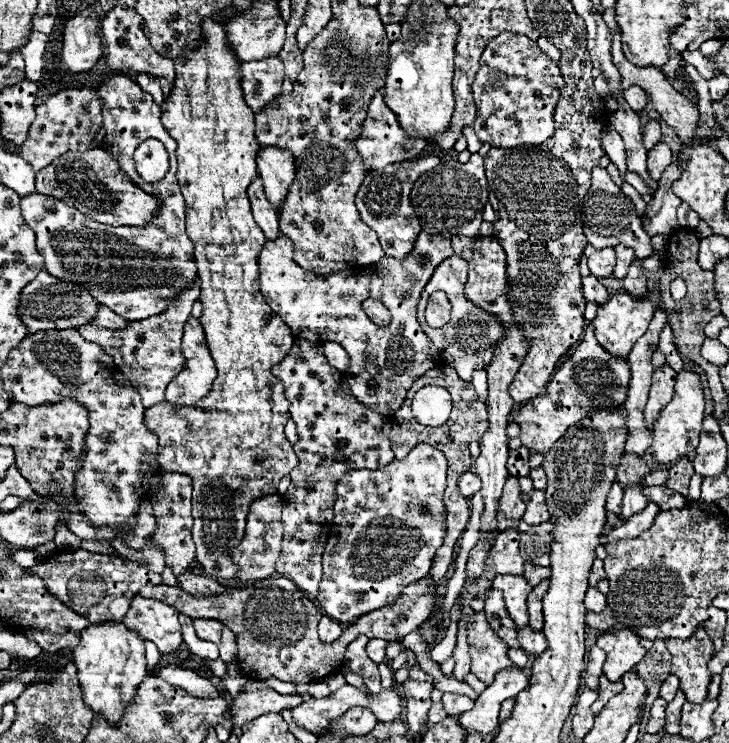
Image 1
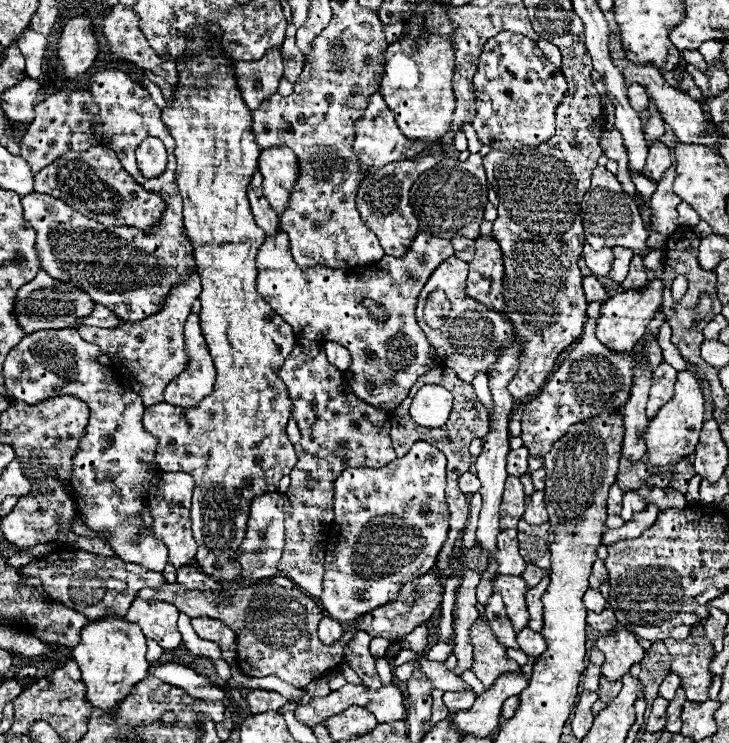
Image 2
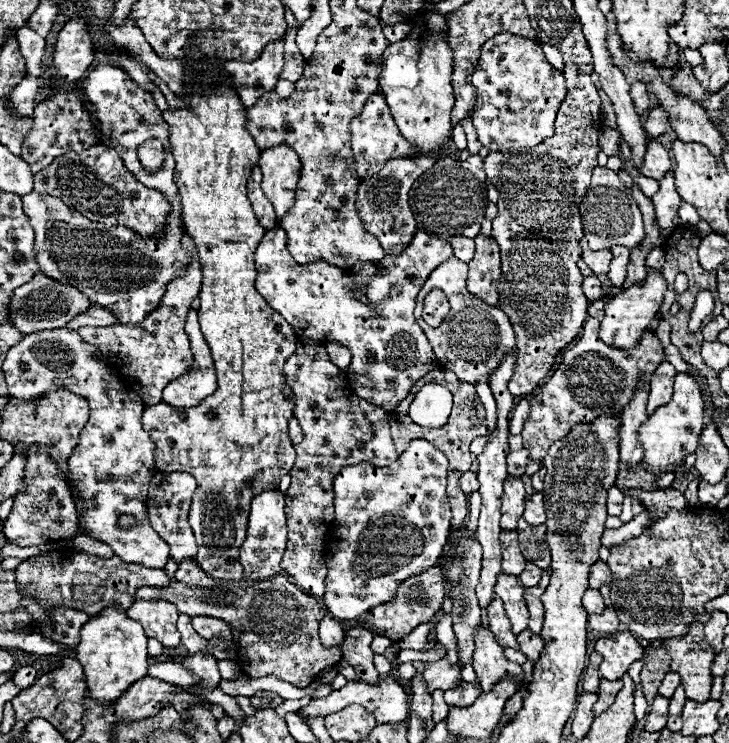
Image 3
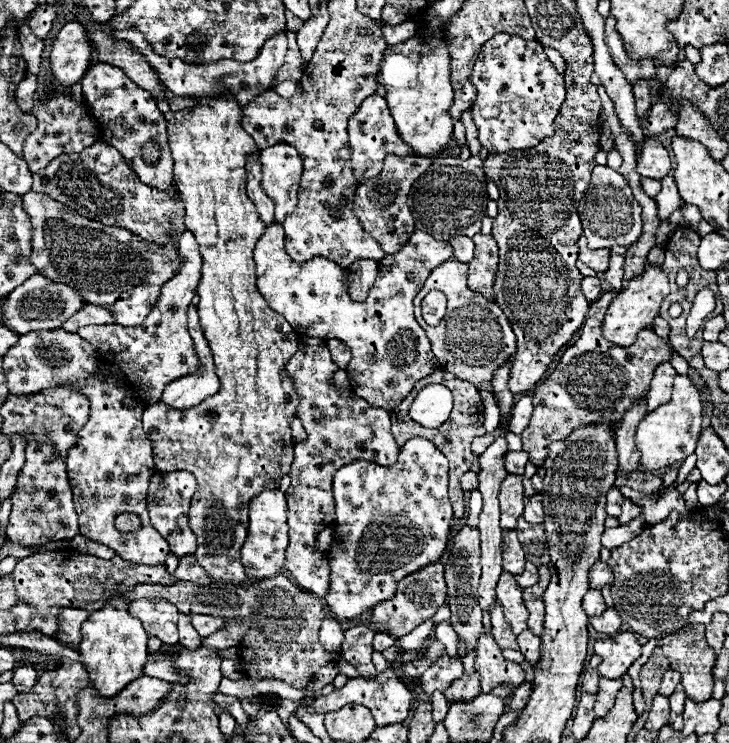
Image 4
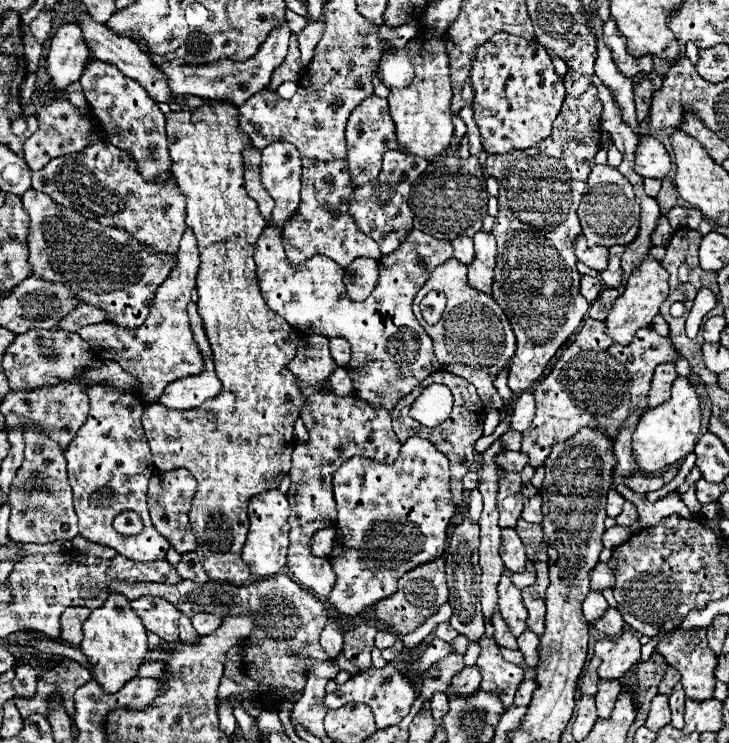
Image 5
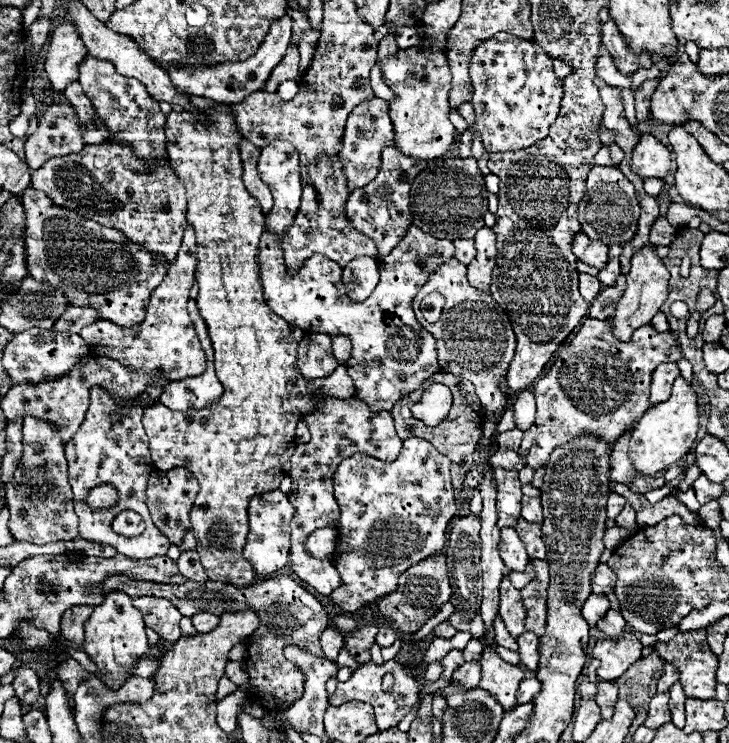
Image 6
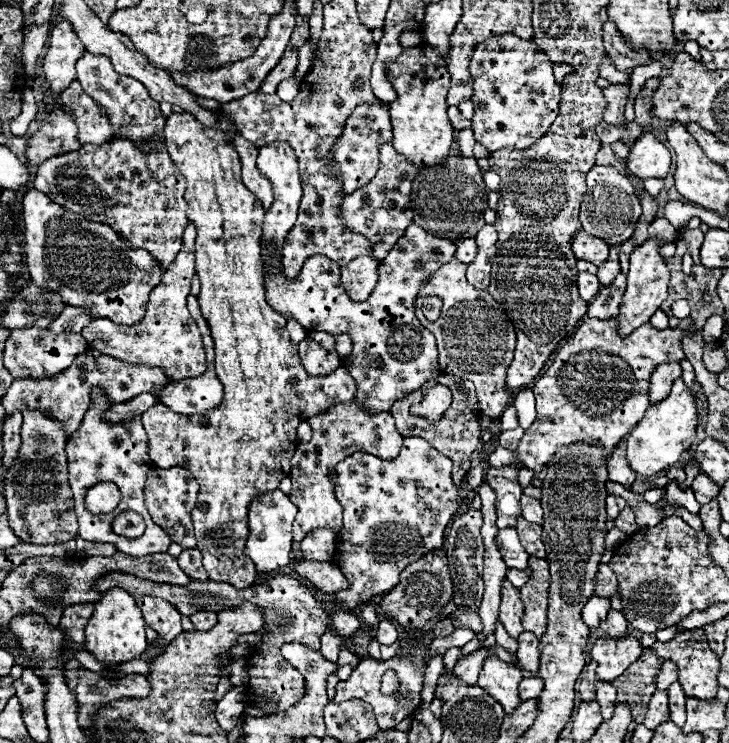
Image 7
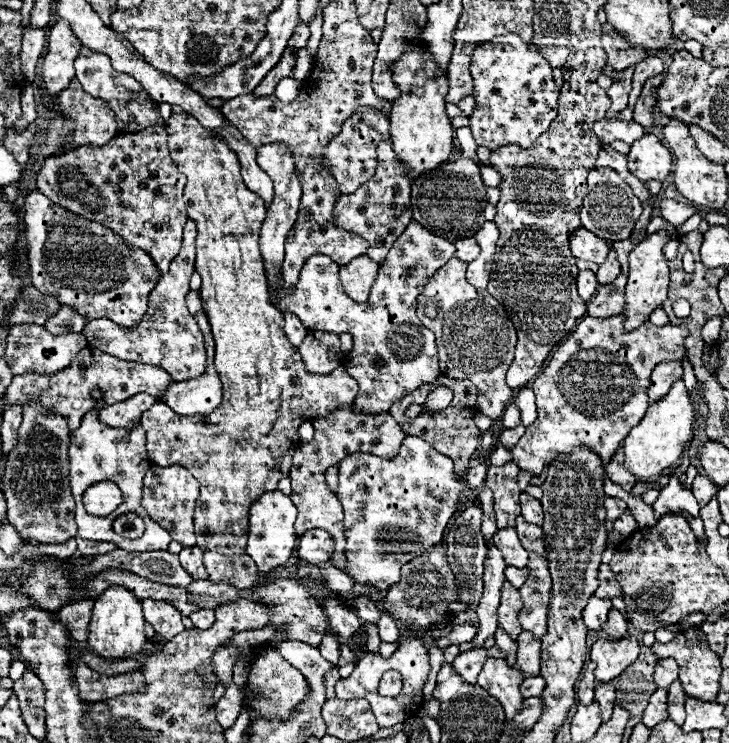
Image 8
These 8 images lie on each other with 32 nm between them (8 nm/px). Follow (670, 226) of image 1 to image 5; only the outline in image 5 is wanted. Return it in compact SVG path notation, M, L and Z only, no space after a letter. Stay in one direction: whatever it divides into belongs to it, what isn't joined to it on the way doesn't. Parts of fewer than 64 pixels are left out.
M670 178L662 180L662 190L656 196L656 200L658 200L658 206L660 206L660 216L668 216L668 212L680 204L678 194L676 194L676 186Z

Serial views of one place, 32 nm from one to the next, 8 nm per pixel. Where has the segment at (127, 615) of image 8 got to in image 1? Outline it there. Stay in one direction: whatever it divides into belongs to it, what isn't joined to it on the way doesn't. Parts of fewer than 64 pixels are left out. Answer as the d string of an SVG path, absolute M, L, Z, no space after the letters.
M104 622L88 626L82 632L78 648L72 652L74 664L78 668L78 680L82 686L82 700L94 712L108 720L108 724L118 724L124 708L132 702L138 684L148 676L144 658L144 640L128 630L122 622Z

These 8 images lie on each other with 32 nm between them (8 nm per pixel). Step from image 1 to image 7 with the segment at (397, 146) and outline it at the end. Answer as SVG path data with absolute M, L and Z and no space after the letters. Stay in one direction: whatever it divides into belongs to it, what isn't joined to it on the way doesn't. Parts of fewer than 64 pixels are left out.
M376 100L372 104L360 104L354 108L352 116L348 116L342 136L336 140L332 148L332 162L340 168L340 178L344 182L344 192L350 194L356 188L362 188L376 176L376 168L380 164L380 144L392 144L392 124L388 106L382 100Z

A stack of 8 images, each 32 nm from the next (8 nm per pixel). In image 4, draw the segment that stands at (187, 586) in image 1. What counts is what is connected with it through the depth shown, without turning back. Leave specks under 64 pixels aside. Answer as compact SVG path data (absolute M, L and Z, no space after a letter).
M184 556L180 560L180 566L174 572L176 580L192 582L192 584L212 584L212 578L204 572L202 566L198 566L196 556Z

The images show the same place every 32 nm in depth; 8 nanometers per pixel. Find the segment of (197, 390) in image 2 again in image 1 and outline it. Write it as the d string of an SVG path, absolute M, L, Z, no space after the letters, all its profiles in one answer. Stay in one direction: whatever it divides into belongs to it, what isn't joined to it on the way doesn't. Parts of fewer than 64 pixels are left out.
M192 316L184 326L182 356L186 358L184 370L168 384L166 402L192 406L210 392L216 378L216 364L206 346L204 330Z

